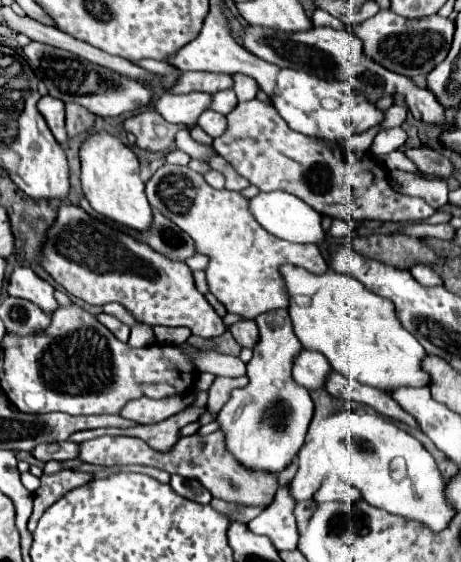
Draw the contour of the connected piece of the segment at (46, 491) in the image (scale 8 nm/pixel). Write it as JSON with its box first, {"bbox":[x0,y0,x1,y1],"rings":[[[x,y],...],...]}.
{"bbox":[28,470,93,533],"rings":[[[63,470],[62,473],[52,473],[52,475],[43,474],[40,477],[42,485],[38,487],[38,491],[34,493],[34,513],[28,521],[28,529],[30,533],[36,529],[38,519],[42,517],[42,513],[54,505],[60,497],[64,497],[68,491],[86,485],[88,481],[92,481],[93,474],[86,472],[74,472],[71,470]]]}

